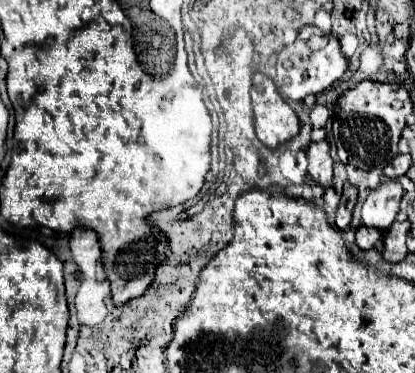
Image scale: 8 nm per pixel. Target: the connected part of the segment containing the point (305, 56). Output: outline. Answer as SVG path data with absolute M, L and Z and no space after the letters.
M305 27L299 37L295 39L293 45L285 47L281 53L279 53L279 59L277 59L277 83L281 87L281 93L291 99L291 101L301 101L305 99L307 95L319 95L323 93L325 89L329 89L335 81L339 81L339 77L343 77L343 73L347 71L347 61L345 57L341 55L341 49L339 49L339 41L337 37L333 37L329 33L329 39L327 39L327 45L317 49L317 51L311 51L307 47L307 41L313 37L313 35L323 35L317 27Z

